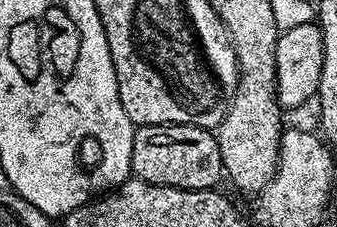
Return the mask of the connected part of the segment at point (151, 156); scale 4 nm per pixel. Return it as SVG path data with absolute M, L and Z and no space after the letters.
M149 123L136 126L131 154L131 174L146 183L177 189L210 191L218 188L219 178L222 180L225 175L219 140L208 128L195 127L191 123Z

